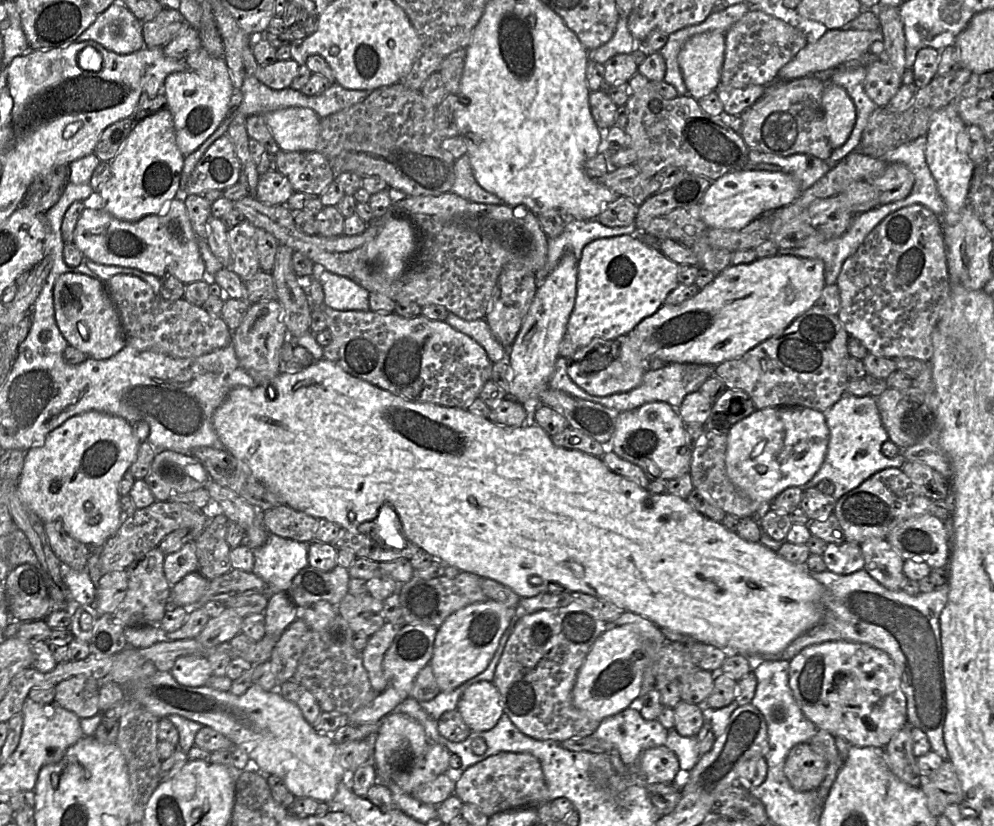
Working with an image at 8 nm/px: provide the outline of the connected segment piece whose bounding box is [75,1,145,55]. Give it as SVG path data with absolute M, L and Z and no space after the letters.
M115 1L75 42L94 41L114 53L129 54L145 47L142 24L125 5Z

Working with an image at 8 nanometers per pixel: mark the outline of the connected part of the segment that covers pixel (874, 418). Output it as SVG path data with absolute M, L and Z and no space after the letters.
M848 391L830 409L825 411L833 436L832 450L825 464L807 483L809 488L817 486L822 480L829 478L834 481L836 487L833 495L840 499L876 472L886 467L902 467L904 465L907 459L902 453L888 456L882 451L882 446L889 440L889 435L883 422L879 396L855 394Z

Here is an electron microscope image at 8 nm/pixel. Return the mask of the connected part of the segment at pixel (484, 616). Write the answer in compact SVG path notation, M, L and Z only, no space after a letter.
M488 599L452 613L438 628L429 662L438 687L450 692L482 673L490 664L502 635L516 616L516 607Z

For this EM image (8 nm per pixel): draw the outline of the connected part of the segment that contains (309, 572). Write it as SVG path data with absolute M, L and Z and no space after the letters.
M308 565L294 577L287 592L299 608L318 601L338 606L349 592L350 578L349 569L339 565L330 571Z

